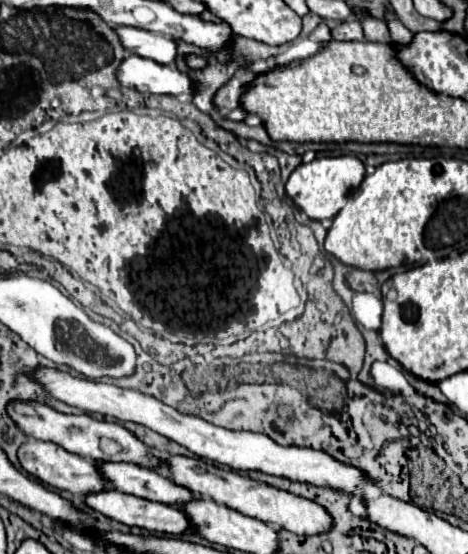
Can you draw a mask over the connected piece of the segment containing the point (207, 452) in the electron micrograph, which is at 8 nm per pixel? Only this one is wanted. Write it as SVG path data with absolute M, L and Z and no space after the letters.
M41 369L33 373L45 389L59 401L65 401L67 405L79 407L87 413L103 413L107 417L115 417L119 421L133 421L139 423L151 431L157 431L175 443L187 447L191 453L195 453L201 459L211 459L221 465L229 465L235 471L261 471L267 475L277 475L285 477L289 481L299 481L299 483L309 483L317 487L329 487L333 491L349 493L361 501L365 501L365 487L373 483L365 471L361 471L355 465L337 461L325 451L309 449L309 447L283 447L275 443L271 437L261 435L261 433L249 433L249 431L229 431L217 425L211 425L209 421L193 415L183 415L177 409L165 405L163 401L155 399L153 395L145 395L141 391L133 389L121 389L117 385L107 385L99 381L89 381L89 379L77 379L65 371L55 371L55 369Z

